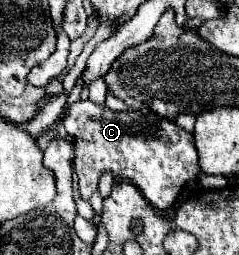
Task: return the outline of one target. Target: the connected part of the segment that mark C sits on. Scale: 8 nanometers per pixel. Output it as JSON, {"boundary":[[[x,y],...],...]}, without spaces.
{"boundary":[[[78,100],[68,106],[62,126],[70,136],[76,138],[76,162],[74,170],[78,176],[80,198],[90,200],[98,190],[102,174],[110,172],[116,180],[132,182],[142,196],[158,212],[166,214],[180,200],[182,190],[202,174],[198,164],[198,152],[194,146],[194,134],[178,128],[174,120],[160,118],[150,108],[114,112],[104,104],[92,100]]]}

